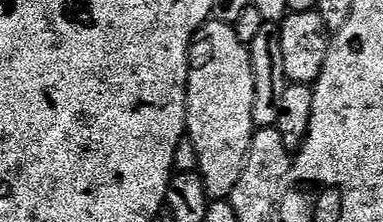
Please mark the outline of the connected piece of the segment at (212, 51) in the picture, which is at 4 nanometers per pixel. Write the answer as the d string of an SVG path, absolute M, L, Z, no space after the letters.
M210 21L204 23L196 35L193 36L193 46L189 52L189 118L187 120L187 139L191 144L192 154L195 156L195 163L198 163L199 174L205 181L205 188L209 194L210 200L225 201L235 189L235 185L239 181L239 177L245 168L245 158L249 155L249 146L253 140L253 106L255 105L255 77L253 76L253 62L249 56L249 49L246 44L239 41L236 26L227 23L218 23Z

